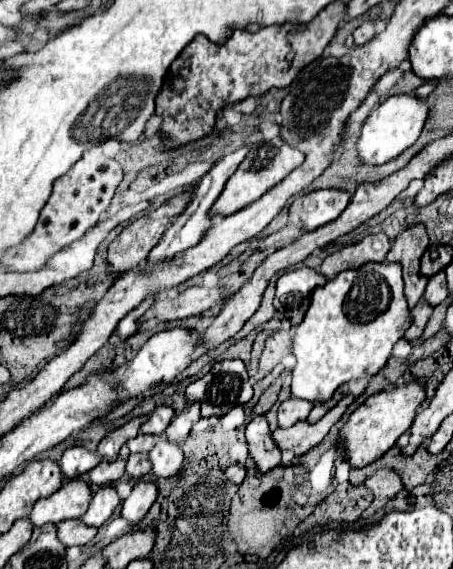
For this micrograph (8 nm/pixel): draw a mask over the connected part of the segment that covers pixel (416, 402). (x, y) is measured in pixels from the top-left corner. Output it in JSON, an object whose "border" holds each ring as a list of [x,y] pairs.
{"border":[[[415,378],[413,382],[405,384],[405,386],[395,386],[389,390],[383,390],[379,394],[373,394],[365,400],[365,404],[361,404],[351,418],[347,420],[347,424],[341,430],[341,440],[345,444],[345,452],[347,452],[347,460],[351,466],[361,468],[367,466],[371,462],[375,462],[377,458],[381,458],[389,448],[393,448],[393,444],[397,442],[397,438],[411,428],[417,408],[423,404],[427,392],[425,386],[421,384],[419,378]]]}

